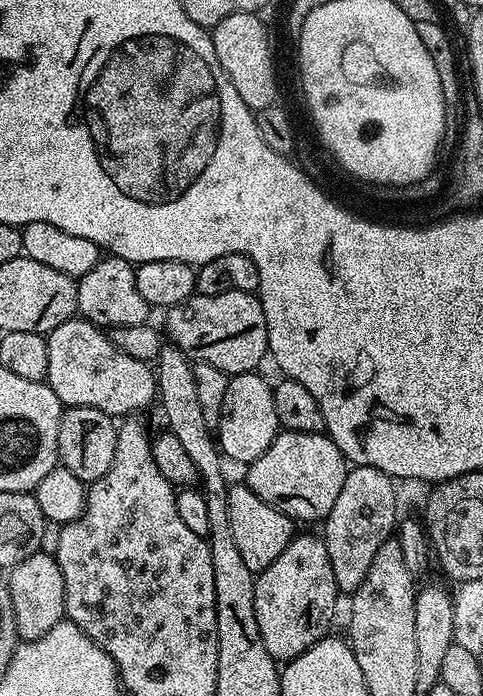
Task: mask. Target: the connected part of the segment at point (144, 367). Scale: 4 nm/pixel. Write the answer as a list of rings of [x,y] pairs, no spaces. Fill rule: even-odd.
[[[73,318],[47,333],[46,339],[50,354],[46,383],[58,394],[61,404],[68,408],[102,410],[113,418],[128,418],[151,404],[153,407],[158,396],[153,369],[145,361],[130,358],[103,327]]]

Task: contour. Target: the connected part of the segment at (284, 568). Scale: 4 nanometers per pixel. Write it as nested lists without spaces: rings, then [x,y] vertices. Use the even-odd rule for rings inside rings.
[[[293,535],[292,541],[266,566],[266,570],[256,576],[256,589],[254,590],[254,610],[258,618],[258,630],[262,634],[262,642],[266,642],[266,650],[277,662],[293,660],[310,646],[329,635],[333,627],[334,604],[338,595],[334,566],[330,566],[330,554],[326,554],[326,546],[319,535],[300,536]]]

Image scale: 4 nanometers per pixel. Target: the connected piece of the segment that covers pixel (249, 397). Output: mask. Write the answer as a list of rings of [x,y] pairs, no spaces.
[[[254,371],[240,372],[231,377],[226,386],[226,398],[222,398],[218,443],[221,453],[229,461],[237,460],[241,466],[253,464],[262,454],[266,454],[270,442],[274,442],[276,433],[281,431],[278,410],[274,410],[273,385],[267,384],[260,375],[259,371]]]

